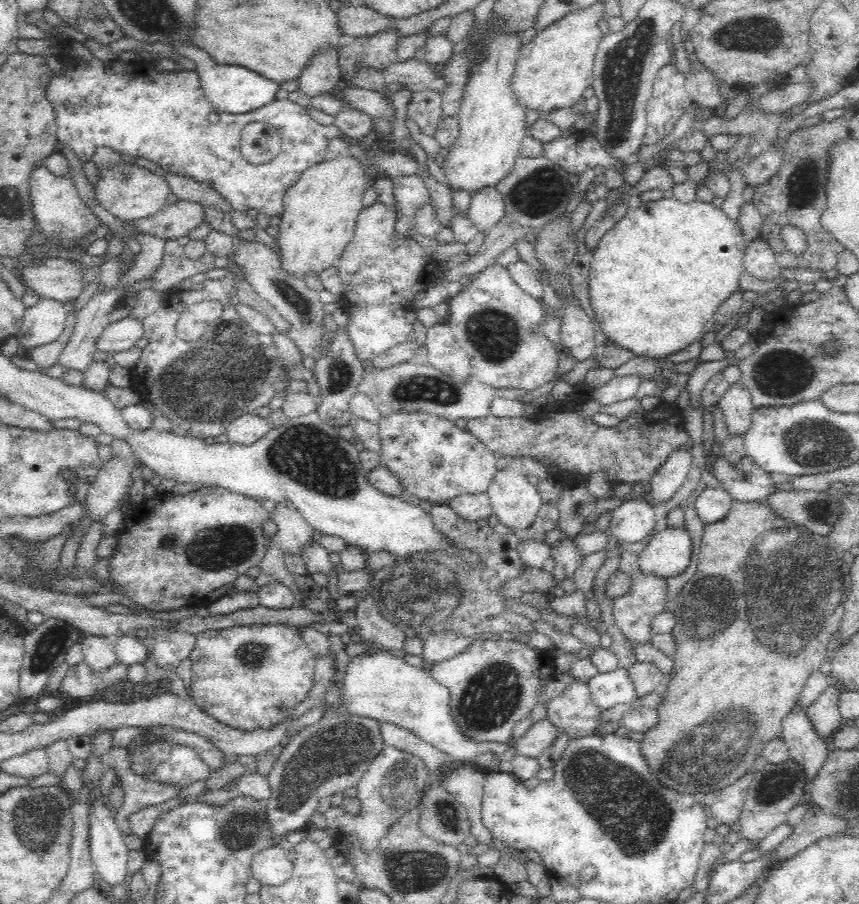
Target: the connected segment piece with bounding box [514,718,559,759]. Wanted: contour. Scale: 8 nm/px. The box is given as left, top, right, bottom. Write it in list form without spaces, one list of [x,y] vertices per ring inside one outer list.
[[[547,718],[535,722],[526,734],[515,741],[515,750],[518,755],[538,759],[556,740],[558,733],[558,729]]]

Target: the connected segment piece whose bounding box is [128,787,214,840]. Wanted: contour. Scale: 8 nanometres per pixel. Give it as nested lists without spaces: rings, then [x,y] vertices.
[[[206,787],[200,794],[192,794],[184,797],[178,795],[166,802],[157,805],[149,805],[138,812],[132,813],[128,818],[128,828],[130,833],[142,840],[148,838],[151,826],[158,814],[162,814],[165,810],[170,810],[170,808],[174,808],[175,806],[180,806],[182,803],[186,803],[190,797],[192,797],[193,800],[196,800],[200,795],[209,793],[210,791],[214,790],[209,790],[209,788]]]

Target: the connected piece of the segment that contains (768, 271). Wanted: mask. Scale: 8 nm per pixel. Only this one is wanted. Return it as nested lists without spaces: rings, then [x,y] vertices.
[[[761,237],[747,242],[741,261],[744,273],[760,280],[778,278],[783,269],[770,245]]]

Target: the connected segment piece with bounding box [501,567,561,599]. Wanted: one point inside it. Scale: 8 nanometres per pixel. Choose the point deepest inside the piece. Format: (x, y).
(531, 580)

